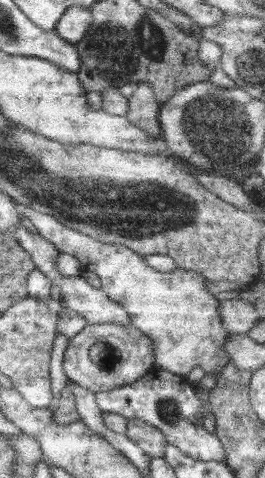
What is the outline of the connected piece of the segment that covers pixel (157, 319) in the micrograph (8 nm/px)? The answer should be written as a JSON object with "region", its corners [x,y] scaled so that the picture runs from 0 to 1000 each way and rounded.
{"region":[[[125,441],[106,446],[128,473],[143,477],[147,490],[166,500],[189,502],[189,508],[204,510],[226,529],[287,538],[309,565],[355,569],[381,588],[381,605],[408,623],[460,640],[460,646],[475,649],[494,678],[574,713],[589,770],[694,787],[709,787],[732,770],[755,770],[777,780],[808,780],[823,791],[826,778],[868,755],[860,738],[842,730],[842,720],[875,695],[857,695],[838,678],[830,655],[823,655],[823,640],[834,632],[815,628],[808,615],[774,600],[777,577],[679,561],[664,561],[649,569],[589,569],[543,548],[543,538],[475,515],[415,513],[385,508],[377,502],[355,502],[260,473],[242,473],[219,464],[215,456],[181,448]]]}

